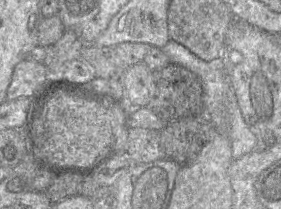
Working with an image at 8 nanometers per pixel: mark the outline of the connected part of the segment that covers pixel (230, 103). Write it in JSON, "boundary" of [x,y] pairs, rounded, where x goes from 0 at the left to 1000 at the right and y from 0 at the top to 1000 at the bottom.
{"boundary":[[[609,187],[569,234],[594,263],[612,306],[633,306],[665,325],[715,383],[730,560],[772,622],[801,622],[808,632],[822,679],[829,766],[904,722],[915,708],[915,660],[865,569],[836,445],[786,316],[786,287],[726,292]]]}

